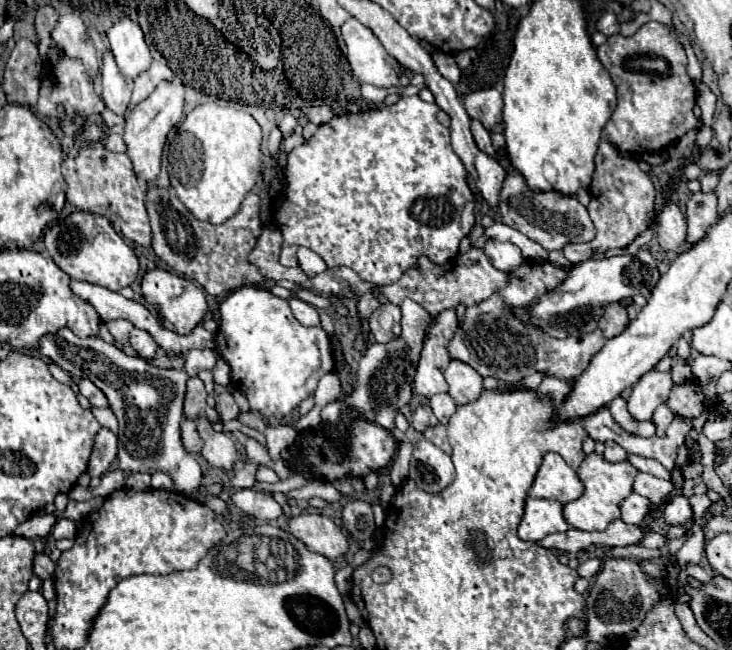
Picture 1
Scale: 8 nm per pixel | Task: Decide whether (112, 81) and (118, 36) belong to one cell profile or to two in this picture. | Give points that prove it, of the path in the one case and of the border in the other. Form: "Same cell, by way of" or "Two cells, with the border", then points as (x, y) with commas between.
Two cells, with the border (107, 47), (113, 52), (117, 65), (121, 69), (121, 73), (124, 73), (125, 79), (132, 84)

